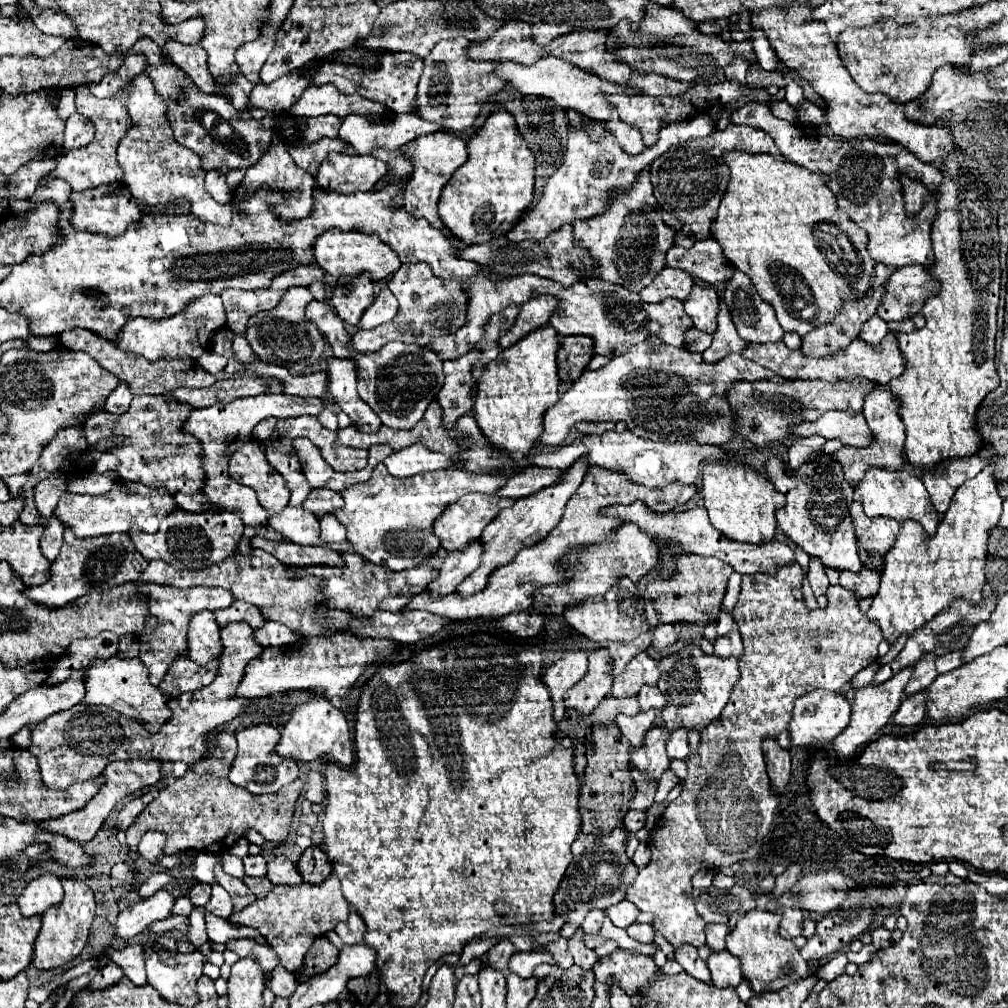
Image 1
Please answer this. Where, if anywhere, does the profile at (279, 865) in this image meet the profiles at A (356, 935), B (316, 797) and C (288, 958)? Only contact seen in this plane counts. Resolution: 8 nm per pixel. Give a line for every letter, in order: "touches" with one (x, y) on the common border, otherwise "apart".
A: apart
B: apart
C: touches (288, 885)

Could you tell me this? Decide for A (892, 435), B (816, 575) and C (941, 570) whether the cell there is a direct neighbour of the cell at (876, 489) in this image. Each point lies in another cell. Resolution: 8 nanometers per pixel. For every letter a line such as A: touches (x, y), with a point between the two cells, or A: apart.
A: touches (878, 468)
B: apart
C: touches (922, 527)

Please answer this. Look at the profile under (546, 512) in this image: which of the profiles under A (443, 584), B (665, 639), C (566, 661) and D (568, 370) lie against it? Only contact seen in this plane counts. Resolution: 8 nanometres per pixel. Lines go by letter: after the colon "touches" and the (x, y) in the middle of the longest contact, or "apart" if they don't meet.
A: touches (476, 567)
B: apart
C: apart
D: apart

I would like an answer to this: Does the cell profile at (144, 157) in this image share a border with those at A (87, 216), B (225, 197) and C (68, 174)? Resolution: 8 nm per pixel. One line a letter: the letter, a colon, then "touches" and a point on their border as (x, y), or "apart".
A: touches (132, 196)
B: touches (211, 194)
C: touches (122, 139)

